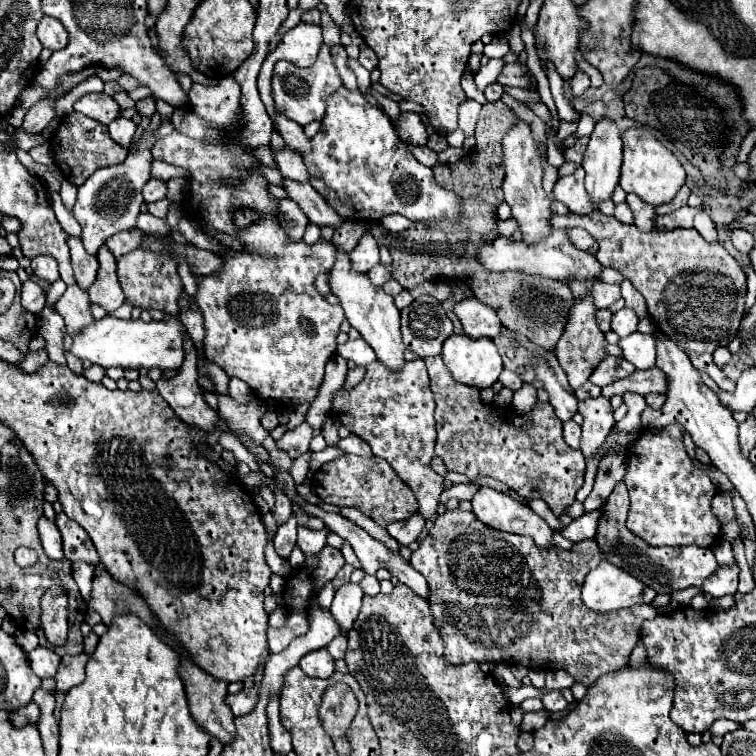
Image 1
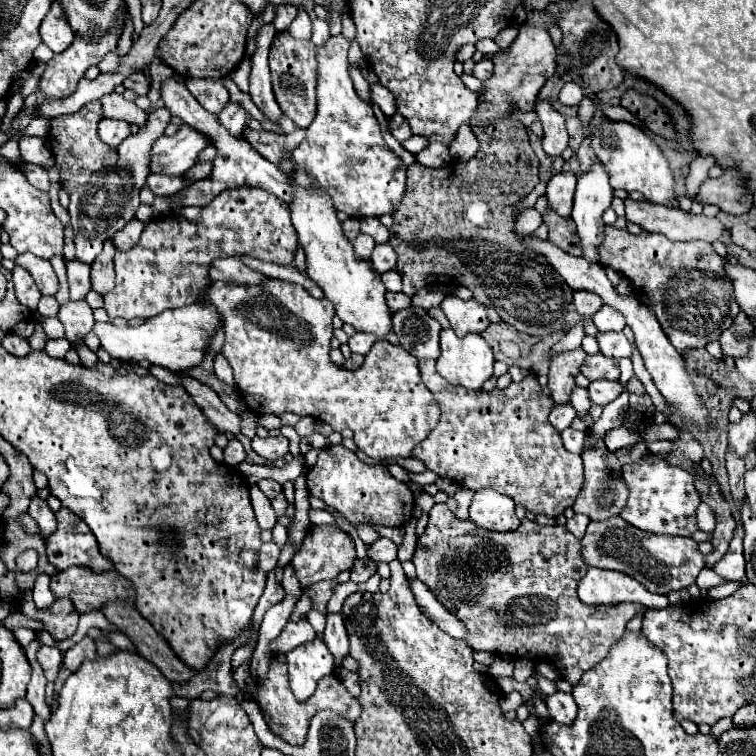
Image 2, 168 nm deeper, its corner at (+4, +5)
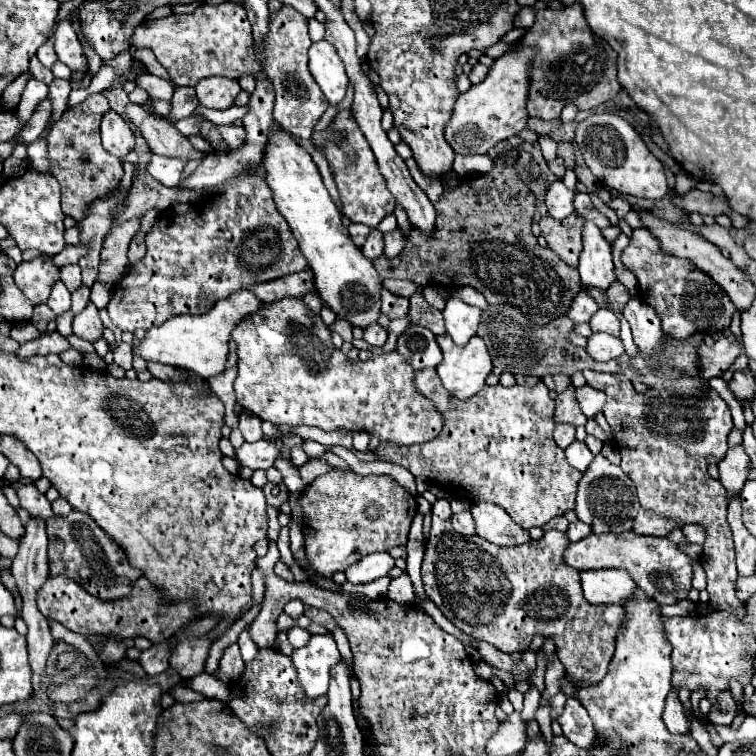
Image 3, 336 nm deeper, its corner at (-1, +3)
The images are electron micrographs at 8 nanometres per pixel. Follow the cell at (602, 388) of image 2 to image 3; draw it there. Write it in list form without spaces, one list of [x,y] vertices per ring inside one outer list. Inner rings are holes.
[[[584,385],[584,387],[576,389],[576,401],[586,417],[594,417],[598,411],[602,411],[606,397],[602,391],[596,391],[590,385]]]

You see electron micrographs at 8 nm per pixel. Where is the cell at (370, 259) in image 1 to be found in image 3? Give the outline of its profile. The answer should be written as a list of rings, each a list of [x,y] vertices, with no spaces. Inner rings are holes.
[[[372,229],[364,247],[362,247],[362,253],[368,257],[368,259],[376,259],[384,253],[384,235],[378,231],[378,229]]]

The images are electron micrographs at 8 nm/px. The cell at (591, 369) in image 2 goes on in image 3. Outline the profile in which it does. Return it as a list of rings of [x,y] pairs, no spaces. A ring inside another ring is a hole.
[[[586,369],[584,377],[590,387],[606,393],[602,413],[612,429],[612,443],[624,455],[620,467],[634,481],[640,505],[674,521],[676,527],[690,523],[704,527],[706,541],[700,561],[708,577],[710,605],[742,617],[746,609],[744,601],[736,597],[738,572],[734,542],[726,523],[726,489],[706,473],[706,467],[720,463],[728,451],[726,437],[732,431],[730,407],[714,389],[708,389],[702,397],[684,397],[668,389],[652,389],[652,395],[638,395],[624,375]]]

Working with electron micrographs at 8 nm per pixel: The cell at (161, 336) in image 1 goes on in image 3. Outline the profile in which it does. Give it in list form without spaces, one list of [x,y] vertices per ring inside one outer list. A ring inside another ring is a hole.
[[[242,289],[230,297],[218,301],[204,315],[176,315],[170,317],[164,325],[148,331],[146,339],[136,347],[136,353],[146,361],[158,361],[172,367],[182,367],[198,373],[202,379],[220,375],[226,369],[228,359],[228,341],[234,327],[248,315],[254,315],[264,303],[254,297],[254,293]]]

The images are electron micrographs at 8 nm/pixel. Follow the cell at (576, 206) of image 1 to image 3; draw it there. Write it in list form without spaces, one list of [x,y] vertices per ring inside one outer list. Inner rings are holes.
[[[554,181],[544,197],[546,207],[548,207],[548,215],[554,219],[564,219],[568,215],[574,213],[572,207],[572,199],[574,199],[574,191],[566,189],[566,185],[562,181]]]

